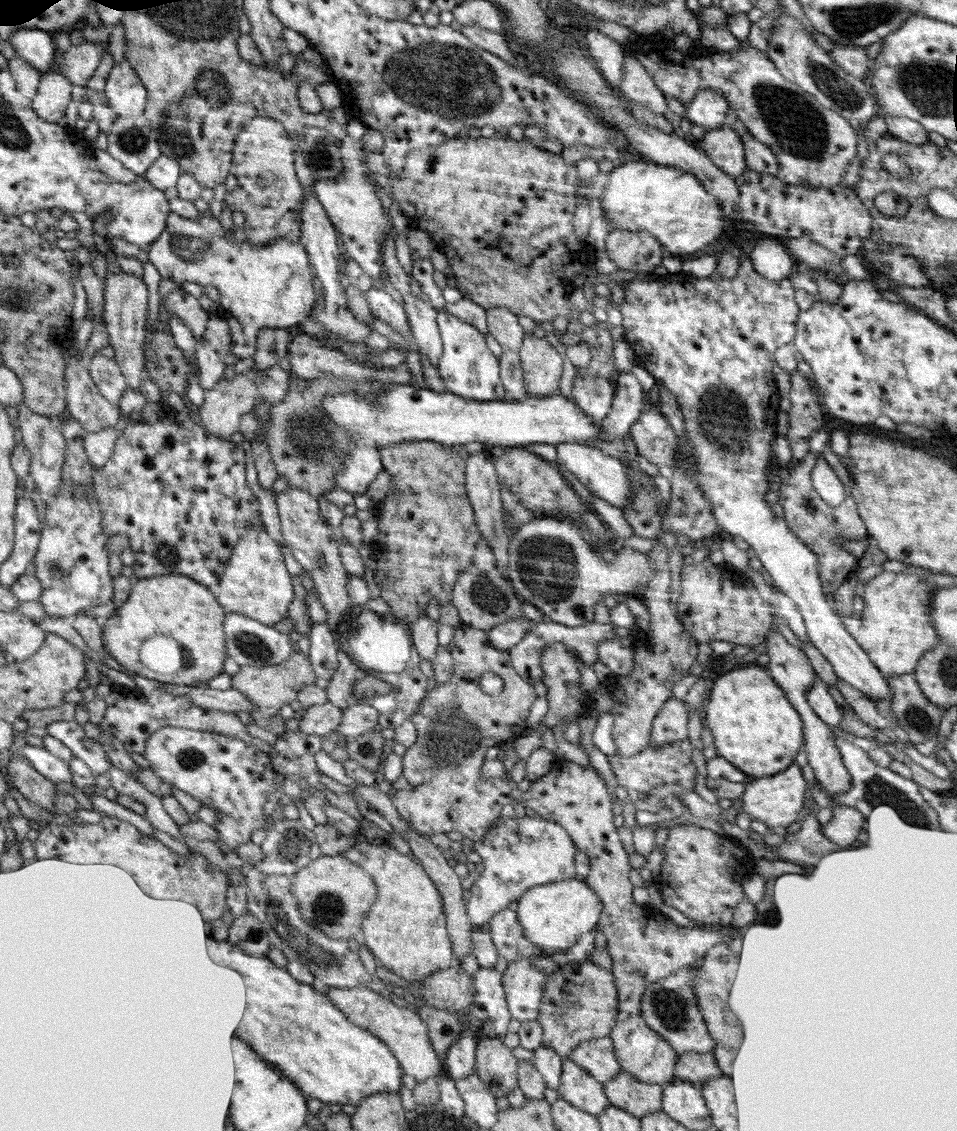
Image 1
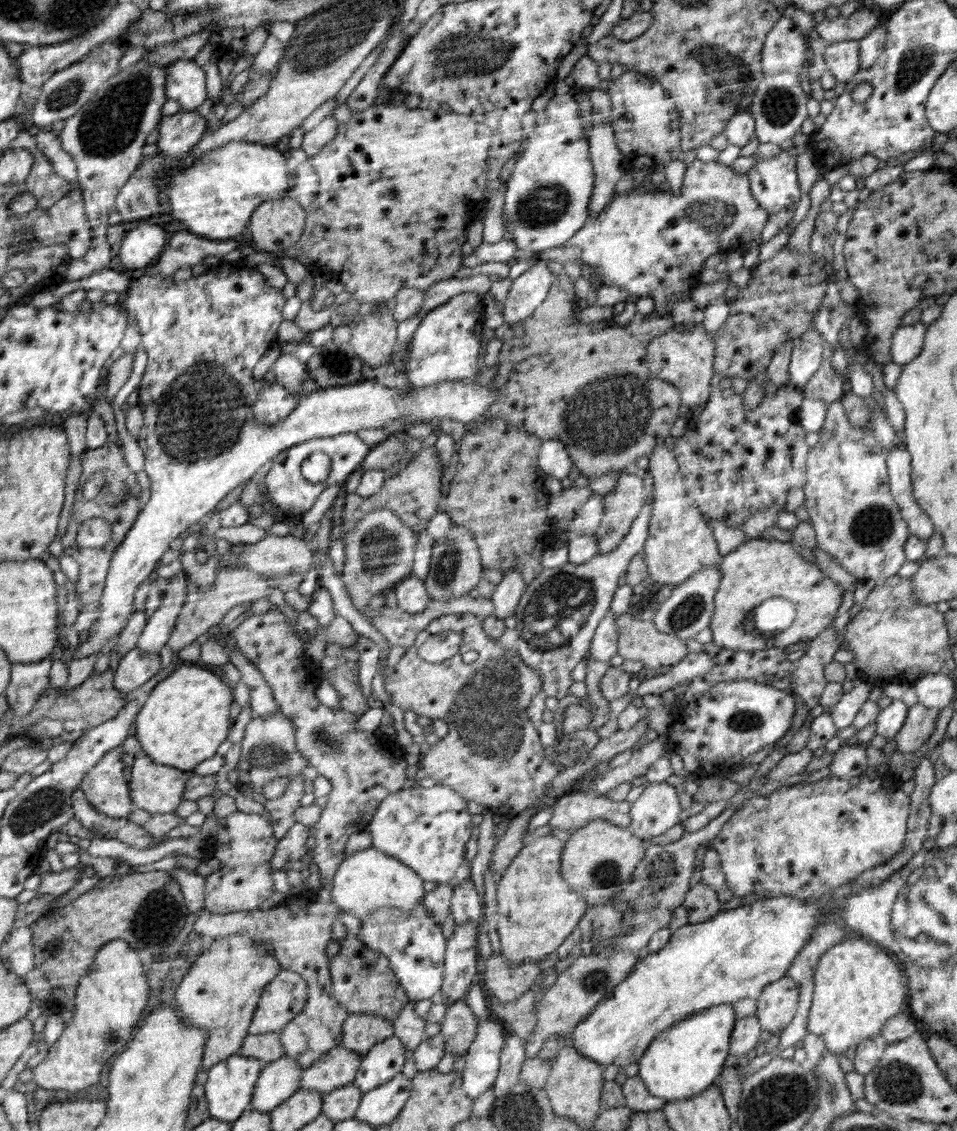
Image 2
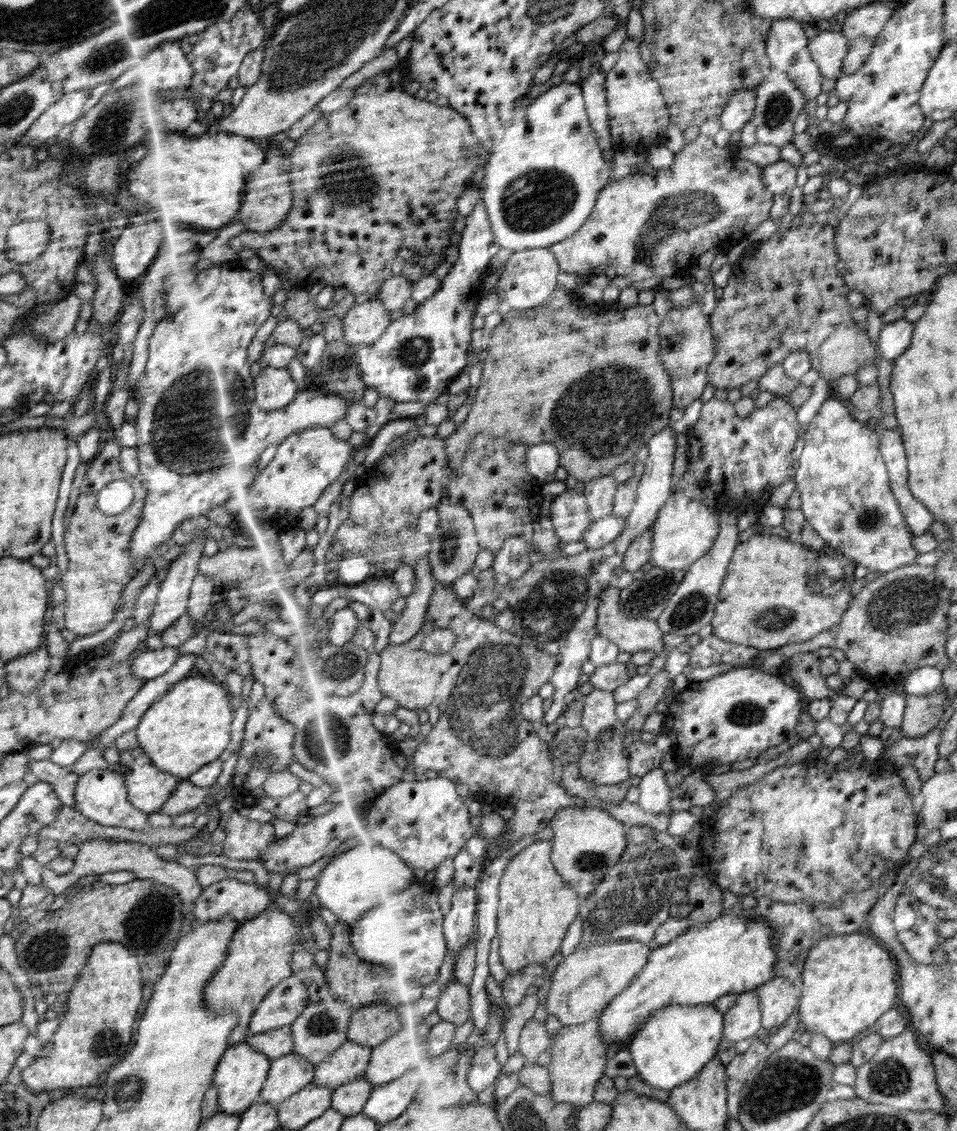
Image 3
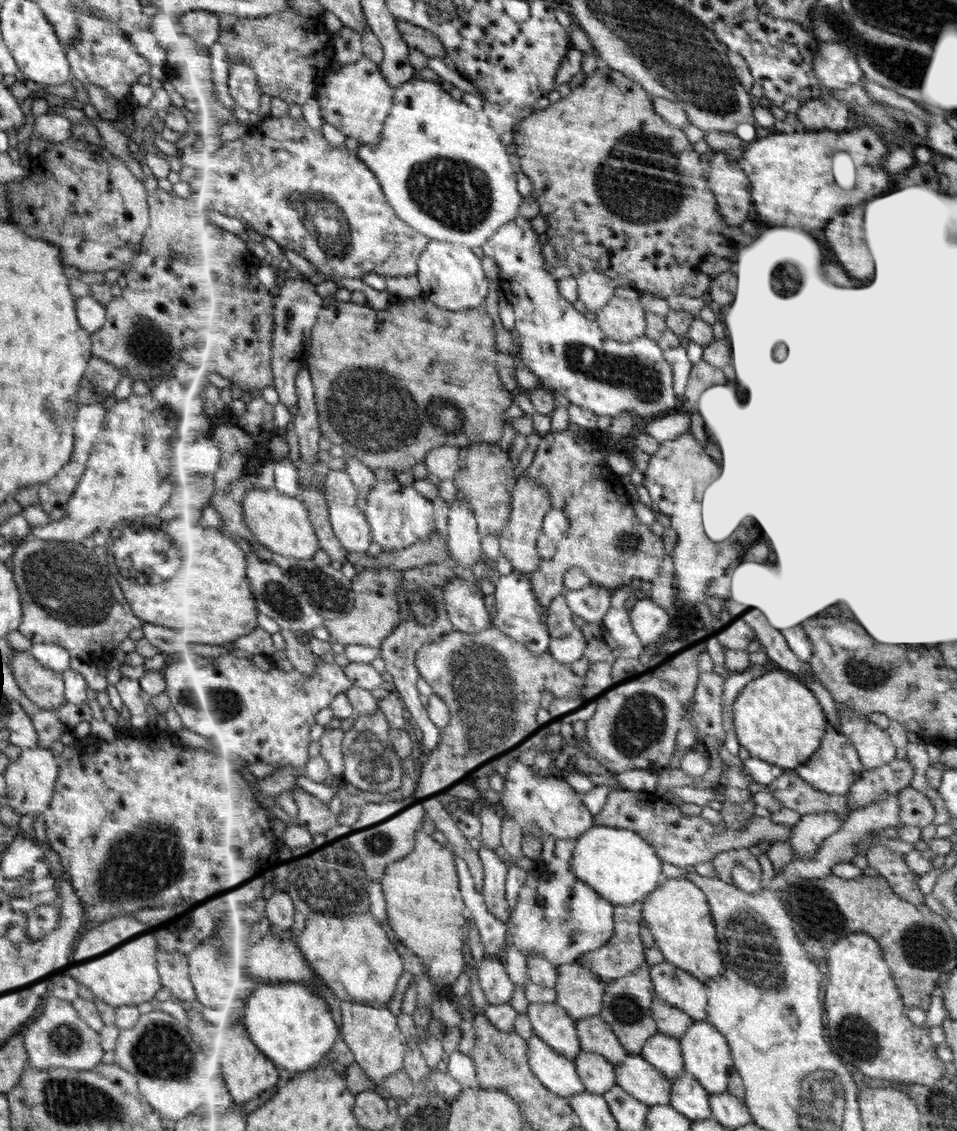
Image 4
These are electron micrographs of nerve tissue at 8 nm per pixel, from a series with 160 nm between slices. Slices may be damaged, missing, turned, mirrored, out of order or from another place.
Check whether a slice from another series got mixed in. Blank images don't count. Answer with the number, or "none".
none

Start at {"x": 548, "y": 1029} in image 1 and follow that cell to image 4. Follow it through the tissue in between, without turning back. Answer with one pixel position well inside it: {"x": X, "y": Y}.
{"x": 622, "y": 954}

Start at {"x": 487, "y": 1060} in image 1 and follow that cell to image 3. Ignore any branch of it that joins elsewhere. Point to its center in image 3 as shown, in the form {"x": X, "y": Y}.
{"x": 454, "y": 1006}

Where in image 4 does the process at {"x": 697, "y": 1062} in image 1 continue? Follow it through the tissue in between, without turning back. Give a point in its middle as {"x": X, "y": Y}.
{"x": 670, "y": 1021}

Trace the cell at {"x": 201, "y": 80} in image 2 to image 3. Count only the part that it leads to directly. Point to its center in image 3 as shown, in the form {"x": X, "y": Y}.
{"x": 166, "y": 67}

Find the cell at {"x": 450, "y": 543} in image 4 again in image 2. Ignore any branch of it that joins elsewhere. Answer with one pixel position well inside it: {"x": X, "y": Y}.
{"x": 507, "y": 595}

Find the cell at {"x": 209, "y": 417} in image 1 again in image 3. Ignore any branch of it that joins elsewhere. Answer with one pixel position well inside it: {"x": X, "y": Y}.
{"x": 688, "y": 346}

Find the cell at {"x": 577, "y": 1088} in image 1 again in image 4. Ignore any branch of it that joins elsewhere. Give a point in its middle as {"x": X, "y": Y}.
{"x": 554, "y": 1027}

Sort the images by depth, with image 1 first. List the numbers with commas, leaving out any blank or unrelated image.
1, 2, 3, 4

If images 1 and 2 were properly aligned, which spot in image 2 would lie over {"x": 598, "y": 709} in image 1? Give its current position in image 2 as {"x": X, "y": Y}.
{"x": 339, "y": 693}

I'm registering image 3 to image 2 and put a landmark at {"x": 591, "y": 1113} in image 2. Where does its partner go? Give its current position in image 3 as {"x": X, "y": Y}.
{"x": 590, "y": 1108}

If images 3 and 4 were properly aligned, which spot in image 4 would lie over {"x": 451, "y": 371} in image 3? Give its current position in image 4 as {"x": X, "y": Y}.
{"x": 528, "y": 374}

